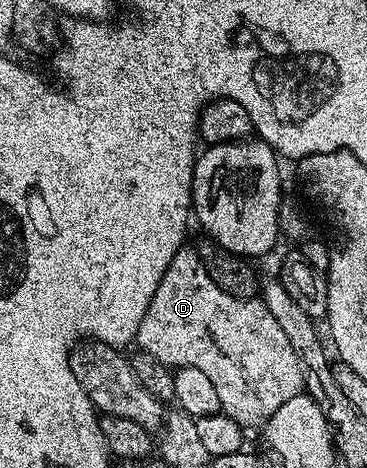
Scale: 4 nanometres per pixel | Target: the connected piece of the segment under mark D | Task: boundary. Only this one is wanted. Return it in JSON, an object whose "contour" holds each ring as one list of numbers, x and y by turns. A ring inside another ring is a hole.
{"contour":[[189,245,181,246,175,253,175,257,171,257,171,263,167,265,167,271,163,273,163,277,155,289,155,295,151,297,151,303,147,305,147,311,143,313,143,321,139,321,135,343,140,350,151,353,151,357,155,357,155,361,163,361,163,365,167,368,194,367,203,372,215,384,223,414,234,419,238,428,241,429,245,429,245,427,264,428,267,420,275,413,275,409,279,409,279,405,283,405,283,401,291,401,291,397,302,394,307,378,307,372,302,367,295,349,291,349,291,341,287,341,287,333,283,333,279,321,275,321,275,317,271,315,271,309,267,309,264,298,240,299,239,297,231,297,231,293,223,293,223,289,219,289,219,285,215,285,215,281,211,281,207,269,201,264,201,258,197,256,196,250]]}

